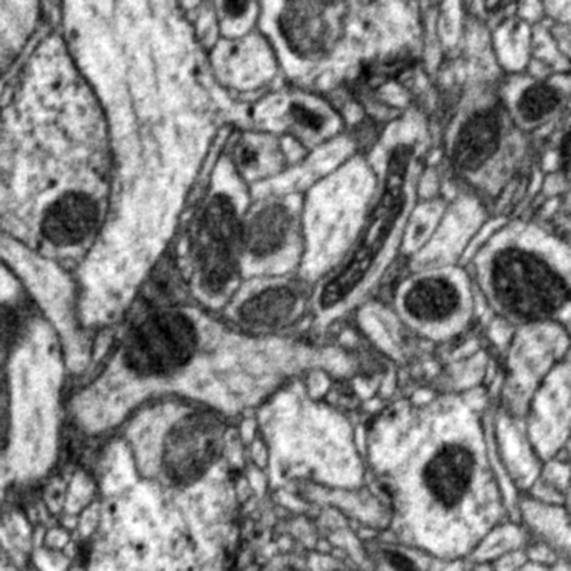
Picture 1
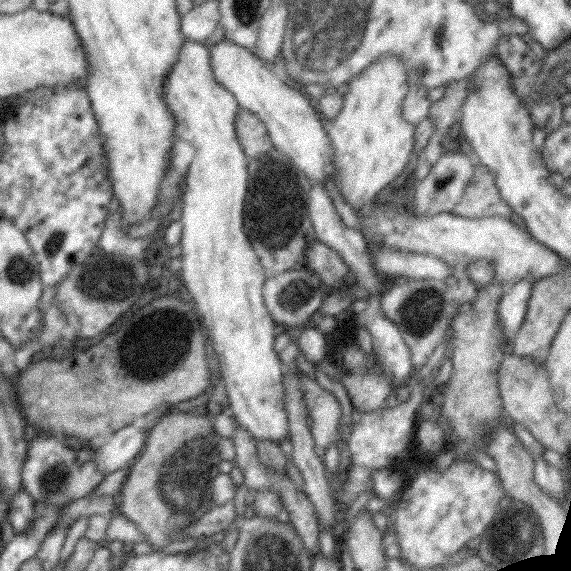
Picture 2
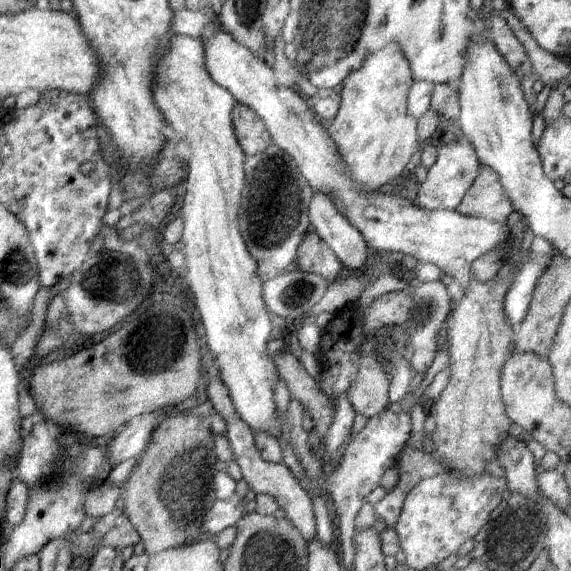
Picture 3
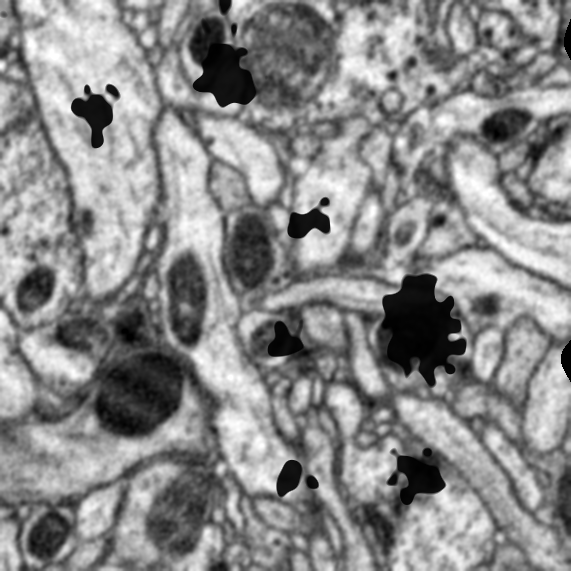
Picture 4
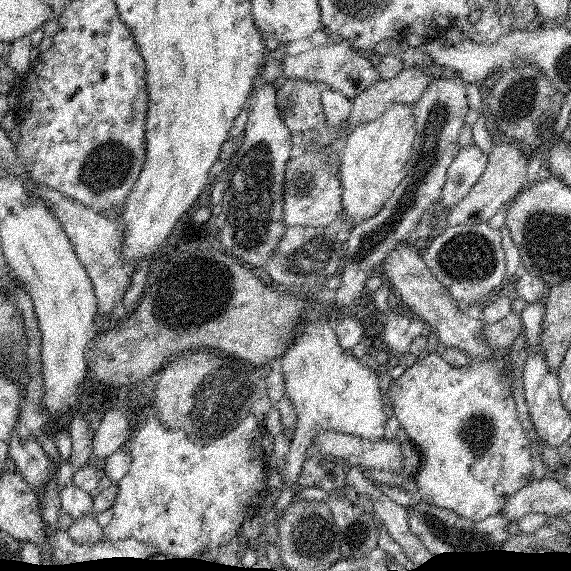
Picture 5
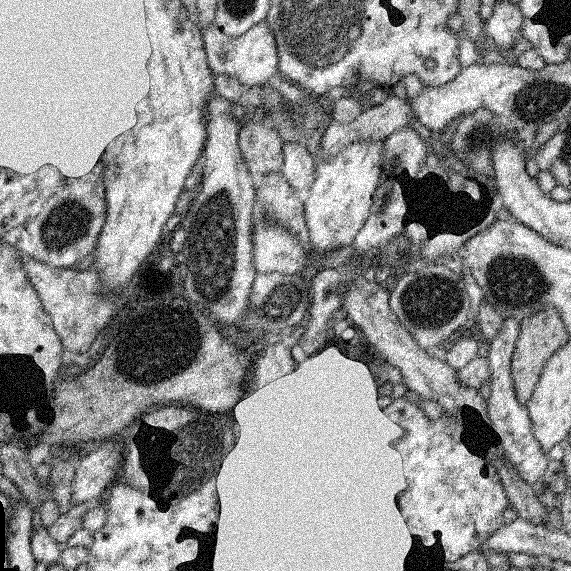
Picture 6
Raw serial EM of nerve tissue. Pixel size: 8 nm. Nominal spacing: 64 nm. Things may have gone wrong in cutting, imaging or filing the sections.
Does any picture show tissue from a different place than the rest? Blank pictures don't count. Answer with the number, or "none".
none

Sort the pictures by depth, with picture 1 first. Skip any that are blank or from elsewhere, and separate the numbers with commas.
1, 5, 6, 4, 2, 3

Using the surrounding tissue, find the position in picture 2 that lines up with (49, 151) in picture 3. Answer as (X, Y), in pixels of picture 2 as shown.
(49, 151)

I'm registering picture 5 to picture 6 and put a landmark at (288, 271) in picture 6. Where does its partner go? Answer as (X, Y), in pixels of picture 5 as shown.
(324, 224)

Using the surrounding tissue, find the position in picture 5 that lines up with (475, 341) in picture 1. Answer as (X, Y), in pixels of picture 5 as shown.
(509, 300)

